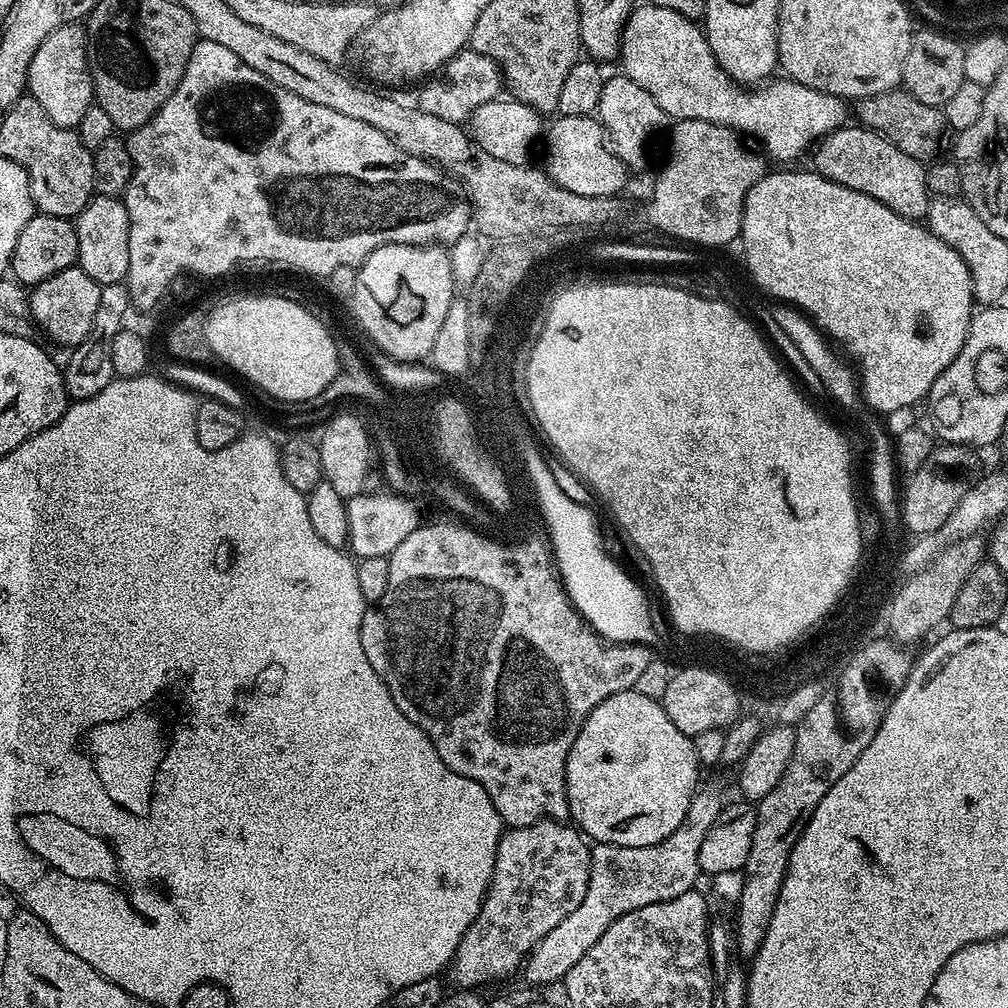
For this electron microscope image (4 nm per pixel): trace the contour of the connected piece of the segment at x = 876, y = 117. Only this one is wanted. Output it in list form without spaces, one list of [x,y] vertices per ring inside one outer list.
[[[906,90],[879,92],[876,96],[865,96],[864,99],[855,101],[854,116],[860,119],[857,121],[863,127],[886,137],[890,143],[898,146],[898,150],[910,154],[921,162],[935,161],[941,155],[940,139],[943,138],[944,132],[949,131],[943,108],[926,106],[926,102],[918,102],[918,98],[914,98]]]

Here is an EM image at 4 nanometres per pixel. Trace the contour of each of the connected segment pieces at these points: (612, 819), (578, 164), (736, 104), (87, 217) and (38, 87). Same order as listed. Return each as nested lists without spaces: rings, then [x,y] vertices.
[[[635,690],[610,694],[610,698],[606,698],[598,706],[594,706],[594,710],[586,718],[586,722],[582,726],[582,730],[578,734],[578,738],[574,742],[570,754],[566,758],[568,811],[571,819],[574,821],[575,827],[589,841],[596,844],[613,844],[614,846],[622,846],[623,848],[626,846],[654,846],[678,830],[678,826],[682,825],[683,819],[686,818],[687,810],[690,809],[691,800],[698,791],[700,772],[702,772],[702,765],[698,755],[695,754],[693,737],[682,734],[682,730],[678,730],[678,726],[674,726],[674,722],[670,722],[670,718],[666,714],[661,701],[654,698],[646,698],[646,694]]]
[[[595,115],[590,116],[561,116],[555,117],[552,125],[547,125],[544,144],[543,167],[562,190],[571,190],[573,194],[586,194],[586,198],[602,198],[603,196],[619,197],[620,191],[628,184],[629,165],[621,157],[617,156],[610,147],[610,141],[606,135],[606,129]]]
[[[650,2],[633,7],[628,15],[618,60],[624,63],[623,75],[638,82],[642,90],[650,90],[650,98],[673,121],[718,122],[745,137],[753,136],[776,160],[798,159],[835,128],[845,127],[844,119],[850,116],[849,105],[841,97],[802,86],[796,80],[773,79],[755,90],[737,84],[718,66],[697,21]]]
[[[93,195],[92,201],[75,217],[74,223],[78,236],[78,267],[101,286],[125,283],[130,270],[130,218],[123,199]]]
[[[79,23],[63,24],[30,58],[27,95],[32,96],[46,110],[50,122],[63,128],[79,129],[86,110],[94,107],[92,71],[88,68],[88,38]]]

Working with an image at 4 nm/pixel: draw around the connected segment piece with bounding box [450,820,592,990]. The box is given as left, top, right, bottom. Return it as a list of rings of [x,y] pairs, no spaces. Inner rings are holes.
[[[539,820],[536,824],[521,828],[508,828],[501,835],[494,862],[492,883],[484,895],[482,906],[470,922],[462,942],[458,942],[456,955],[452,957],[450,973],[457,989],[479,989],[479,984],[492,984],[521,971],[522,965],[562,918],[566,918],[586,898],[590,882],[592,854],[587,839],[571,823],[559,820]]]

